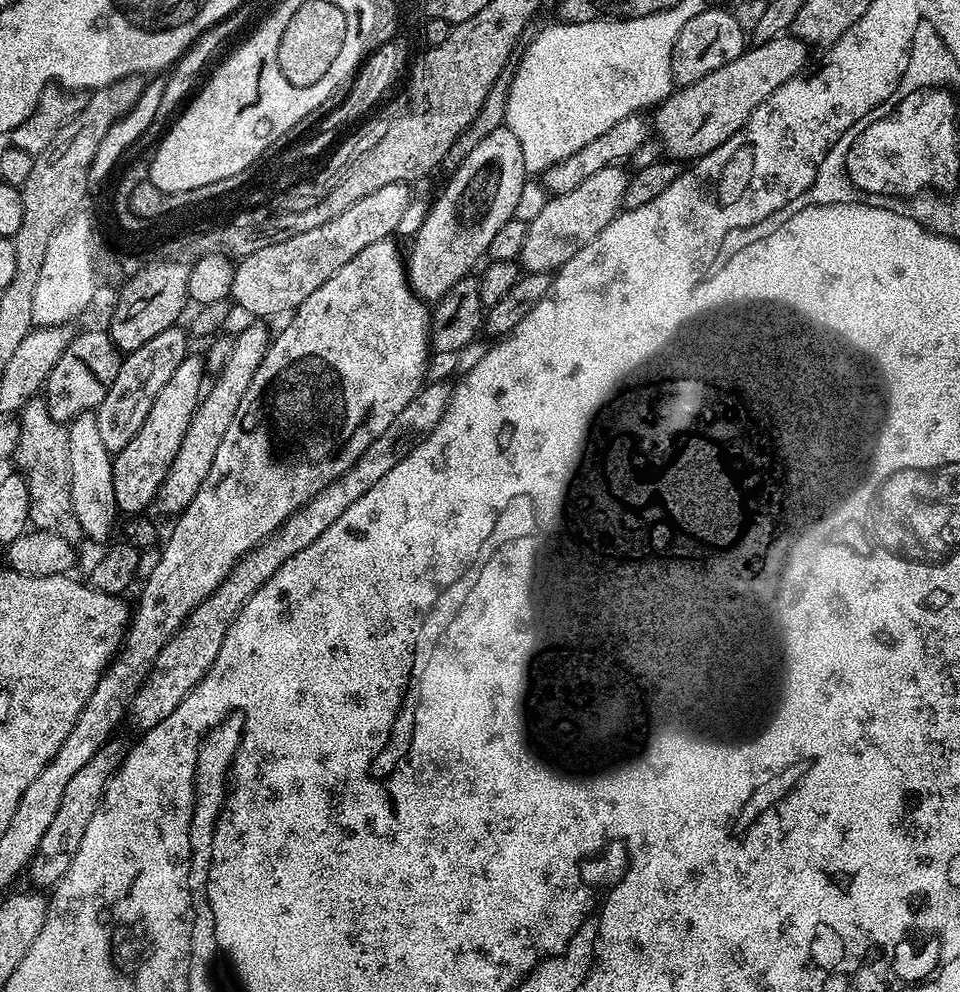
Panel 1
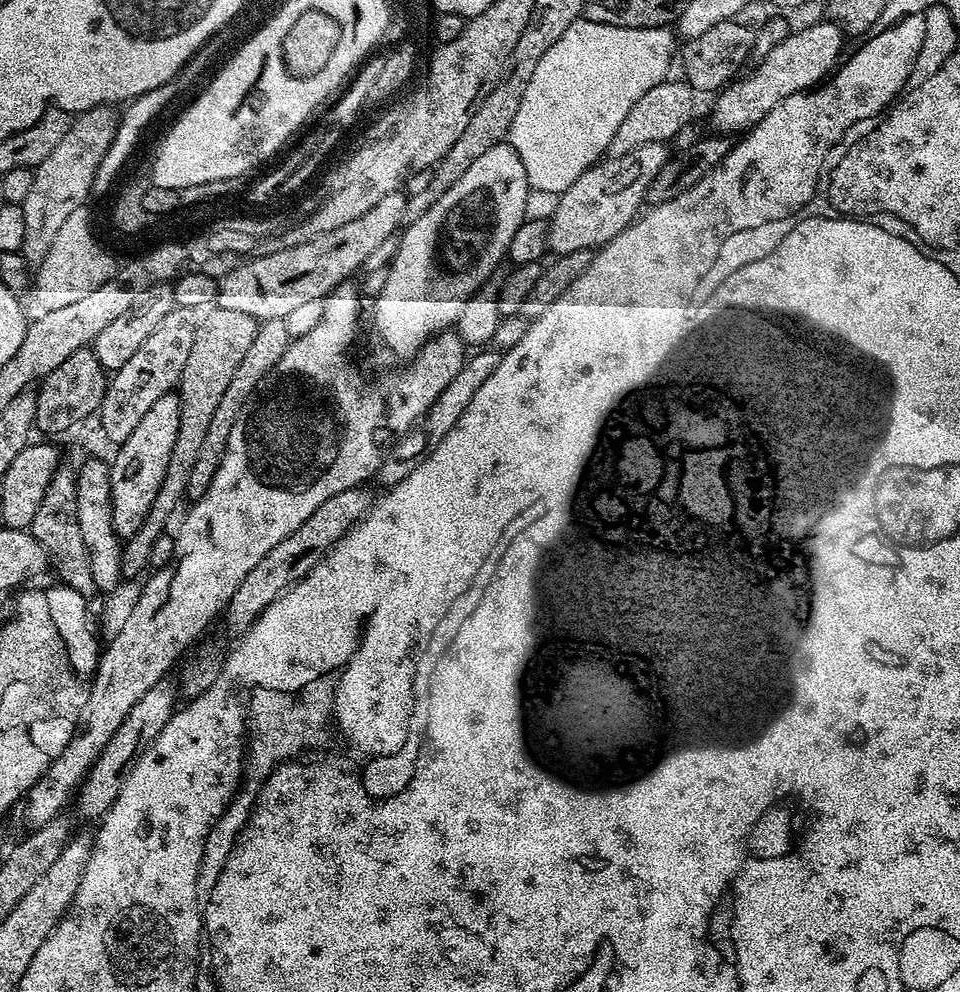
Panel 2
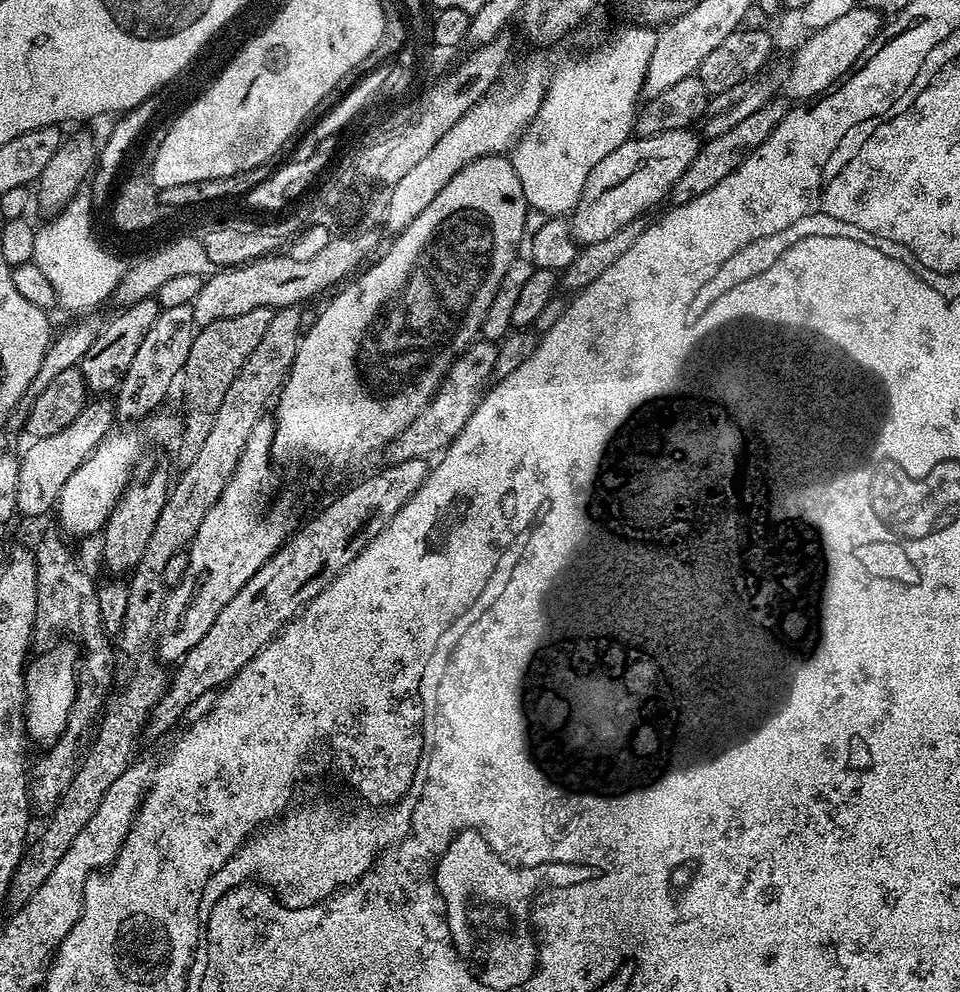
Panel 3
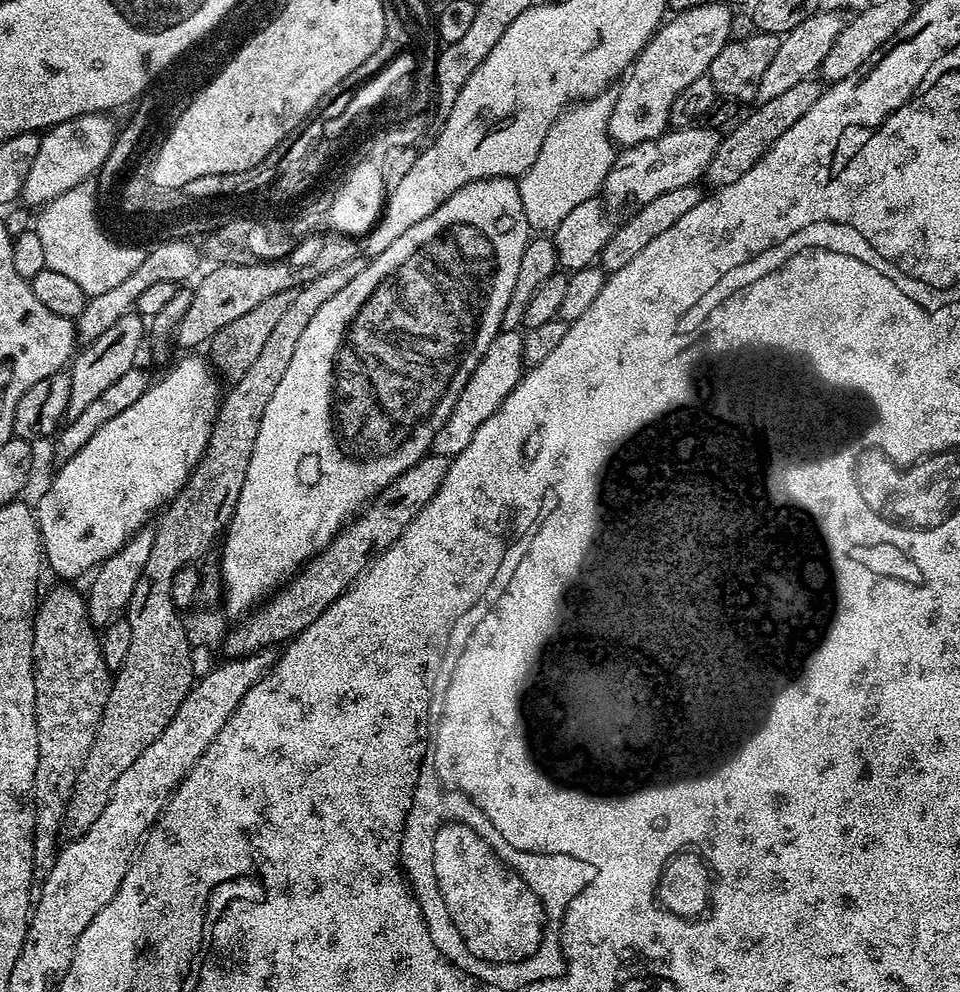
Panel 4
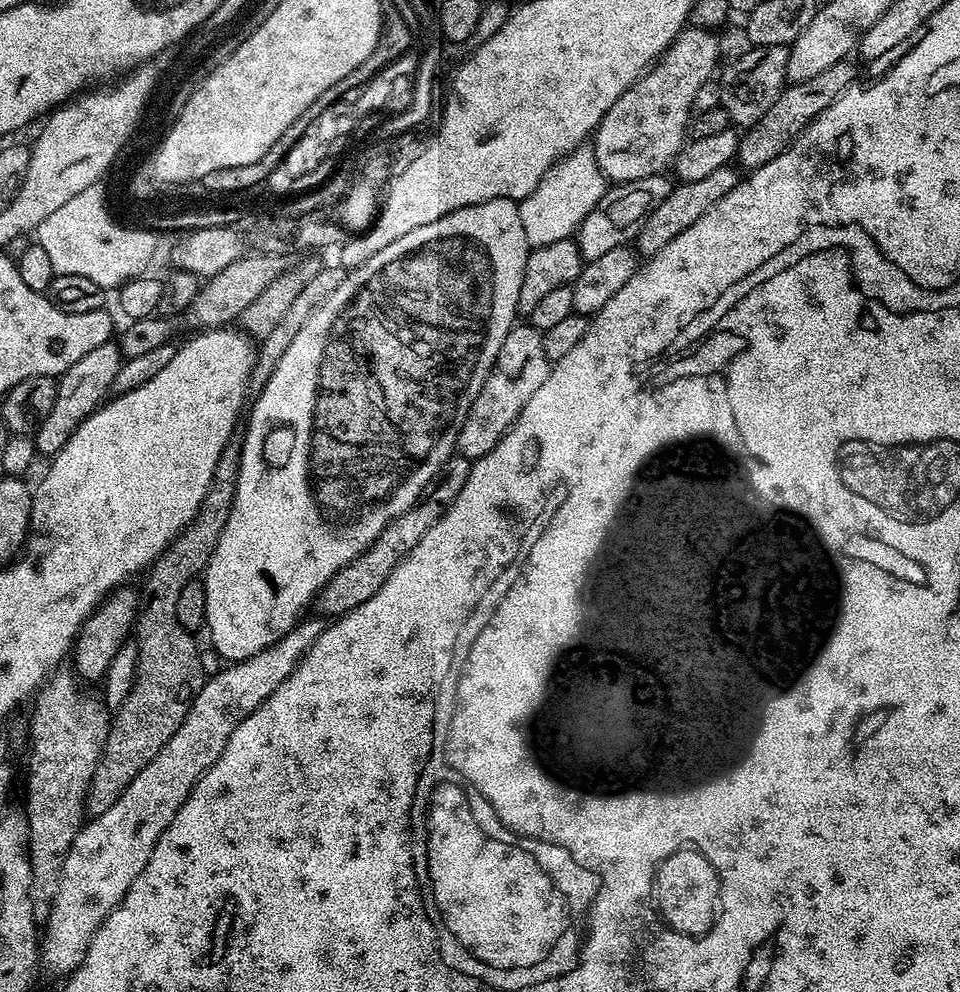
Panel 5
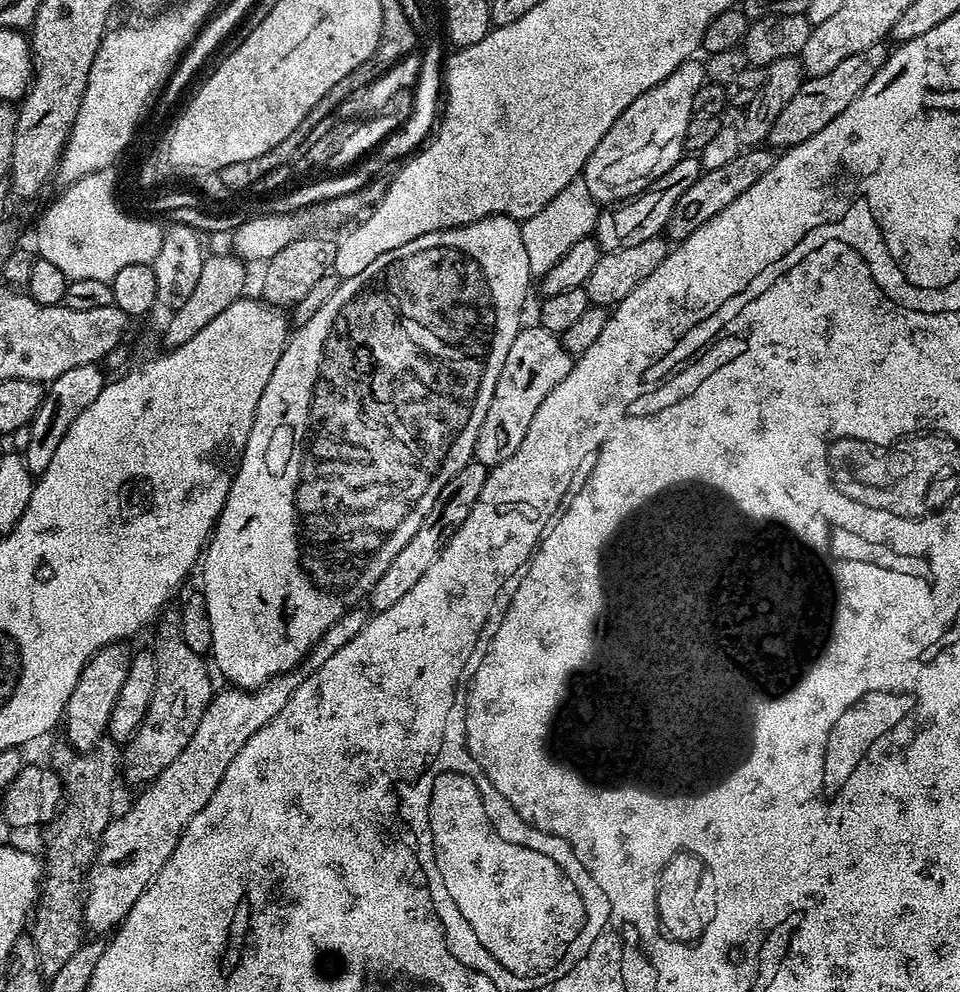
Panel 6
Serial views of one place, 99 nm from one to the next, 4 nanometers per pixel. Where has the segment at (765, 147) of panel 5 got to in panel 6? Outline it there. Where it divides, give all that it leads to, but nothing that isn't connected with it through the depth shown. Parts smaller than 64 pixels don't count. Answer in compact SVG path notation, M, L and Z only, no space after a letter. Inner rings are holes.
M878 43L866 50L858 50L858 54L850 54L850 58L838 62L834 70L821 76L808 76L798 94L790 98L782 114L774 118L767 143L773 149L787 150L793 144L806 142L806 138L814 138L822 126L830 126L830 122L834 122L834 118L838 118L838 114L842 114L842 110L846 110L846 106L850 106L858 94L862 94L870 78L874 78L874 74L878 74L878 70L888 61L889 49L884 47L883 43Z

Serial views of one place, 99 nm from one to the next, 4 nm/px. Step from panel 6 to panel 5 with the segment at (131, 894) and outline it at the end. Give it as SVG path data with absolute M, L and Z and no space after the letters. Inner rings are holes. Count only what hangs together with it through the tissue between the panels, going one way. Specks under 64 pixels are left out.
M301 619L295 631L274 646L207 677L202 690L192 700L192 708L182 726L166 746L122 790L122 794L102 814L91 817L76 836L64 859L64 866L52 911L42 928L42 960L52 972L71 974L84 963L86 950L100 924L122 902L134 878L146 870L158 838L174 822L176 811L186 802L200 776L226 750L228 739L239 724L266 698L274 695L300 659L314 646L326 627L325 621Z

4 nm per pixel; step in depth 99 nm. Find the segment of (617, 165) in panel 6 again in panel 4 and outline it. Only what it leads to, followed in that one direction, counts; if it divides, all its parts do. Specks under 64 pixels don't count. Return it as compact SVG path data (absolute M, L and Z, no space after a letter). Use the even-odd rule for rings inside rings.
M706 2L697 8L675 13L672 21L661 23L623 77L620 93L615 93L608 123L608 135L613 145L630 148L647 140L657 140L669 131L670 110L678 94L682 94L694 78L705 75L710 62L718 58L732 35L733 15L733 9L724 4Z

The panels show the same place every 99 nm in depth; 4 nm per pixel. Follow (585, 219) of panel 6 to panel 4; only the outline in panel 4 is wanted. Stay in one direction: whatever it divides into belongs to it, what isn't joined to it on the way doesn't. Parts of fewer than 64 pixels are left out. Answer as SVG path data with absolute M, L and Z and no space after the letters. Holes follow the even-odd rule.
M605 90L599 96L590 96L573 103L552 121L534 162L518 180L522 210L528 219L529 229L536 231L537 228L540 231L537 233L540 234L556 229L558 222L562 222L562 218L566 218L566 214L570 214L574 206L582 206L582 202L593 199L601 191L604 178L614 159L614 145L611 136L608 135L613 99L613 93Z

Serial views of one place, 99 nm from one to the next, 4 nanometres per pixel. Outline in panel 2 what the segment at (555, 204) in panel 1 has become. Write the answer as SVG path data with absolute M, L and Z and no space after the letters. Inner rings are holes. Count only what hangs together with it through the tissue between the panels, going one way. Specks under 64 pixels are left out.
M651 143L630 154L605 159L584 171L559 195L558 206L548 222L549 251L565 256L578 250L601 248L633 223L647 199L650 182L670 159L666 149L665 143Z

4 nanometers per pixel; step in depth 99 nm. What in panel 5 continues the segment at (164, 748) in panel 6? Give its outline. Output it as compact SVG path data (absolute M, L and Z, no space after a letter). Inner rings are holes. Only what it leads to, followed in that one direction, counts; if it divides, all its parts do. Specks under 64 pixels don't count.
M229 450L218 464L216 481L206 494L196 520L147 573L148 581L142 587L142 603L134 629L138 641L136 682L132 685L131 694L111 717L104 753L100 756L92 785L88 787L86 812L89 817L102 814L114 806L122 790L126 790L137 774L160 753L162 746L170 742L191 710L192 700L202 690L206 671L196 649L196 636L179 622L177 605L186 584L197 579L208 567L208 560L232 509L237 471L237 453Z

